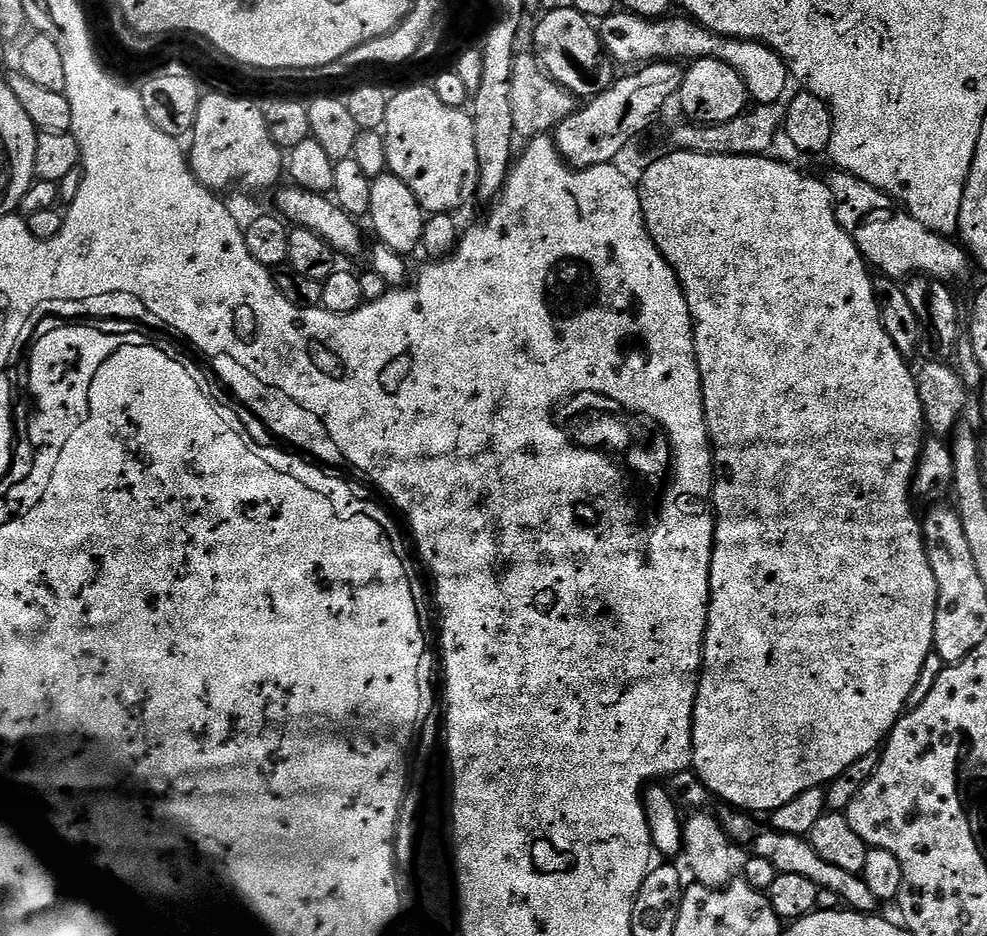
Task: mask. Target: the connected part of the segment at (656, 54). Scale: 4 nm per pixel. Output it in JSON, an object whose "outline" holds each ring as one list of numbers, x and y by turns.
{"outline":[[617,10,599,21,600,40,609,56,620,66,647,66,653,62,691,62,711,58,726,62,738,70,742,82,746,82,749,97,756,104,778,104,789,95,790,73,786,62,761,40,734,40,730,36,709,32,691,18,672,19,645,20,627,10]]}

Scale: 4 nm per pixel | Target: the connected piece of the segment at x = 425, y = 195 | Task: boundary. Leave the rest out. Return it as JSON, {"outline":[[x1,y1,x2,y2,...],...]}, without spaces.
{"outline":[[431,86,404,88,388,101,386,122,382,129,386,142,388,172,402,178,418,198,425,213,455,213,464,200,473,199,479,186,478,152,475,150,475,122,465,109,446,106]]}

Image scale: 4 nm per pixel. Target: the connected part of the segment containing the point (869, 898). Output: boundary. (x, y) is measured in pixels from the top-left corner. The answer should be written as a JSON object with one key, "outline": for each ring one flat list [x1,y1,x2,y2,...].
{"outline":[[724,806,721,809,721,812,718,812,718,819,728,837,732,839,733,845,748,844,753,839,751,851,758,858,766,858,766,862,773,863,777,873,798,874,802,878,810,878,810,882,814,882,820,890,831,890,838,894,841,905,847,906,853,912,872,914,877,911,878,901,874,898,870,886,866,886,863,875,847,872,826,862,826,858,821,858,818,850,814,850,808,836,780,833,771,826,765,827,765,832,760,832,756,836,756,824,752,821,755,819,749,813,731,806]]}

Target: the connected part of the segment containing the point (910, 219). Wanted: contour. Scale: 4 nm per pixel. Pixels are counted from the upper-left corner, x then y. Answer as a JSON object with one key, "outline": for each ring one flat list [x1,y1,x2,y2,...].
{"outline":[[832,170,826,176,826,183,832,192,832,203,836,205,837,222,877,273,893,278,923,274,945,282,960,280,967,274,970,265,967,251,955,239,939,236,922,226,918,218,910,215,907,208,885,192,879,192,857,176,839,170]]}

